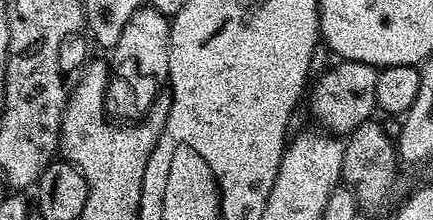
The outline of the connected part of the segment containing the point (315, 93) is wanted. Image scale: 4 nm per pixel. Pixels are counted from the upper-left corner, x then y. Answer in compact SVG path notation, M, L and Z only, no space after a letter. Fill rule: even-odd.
M339 61L337 65L335 70L326 70L318 79L313 79L308 90L308 102L310 98L310 114L319 122L317 125L323 131L335 136L346 136L360 124L375 117L376 80L379 71L363 62Z

